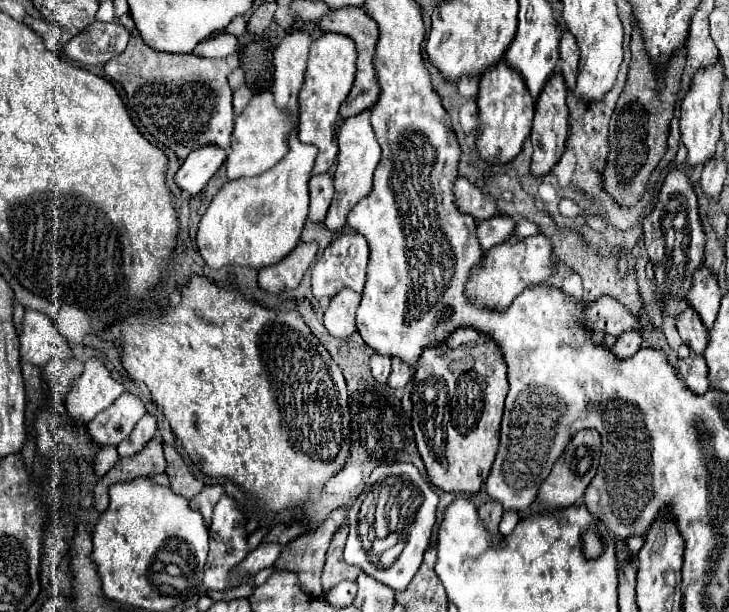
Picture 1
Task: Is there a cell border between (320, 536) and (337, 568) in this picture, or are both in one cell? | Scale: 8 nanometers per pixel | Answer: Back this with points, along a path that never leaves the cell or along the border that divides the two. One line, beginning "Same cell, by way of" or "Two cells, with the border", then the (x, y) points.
Two cells, with the border (325, 591), (322, 588), (322, 572), (325, 566), (326, 554), (333, 535), (339, 530), (339, 527), (347, 523)

